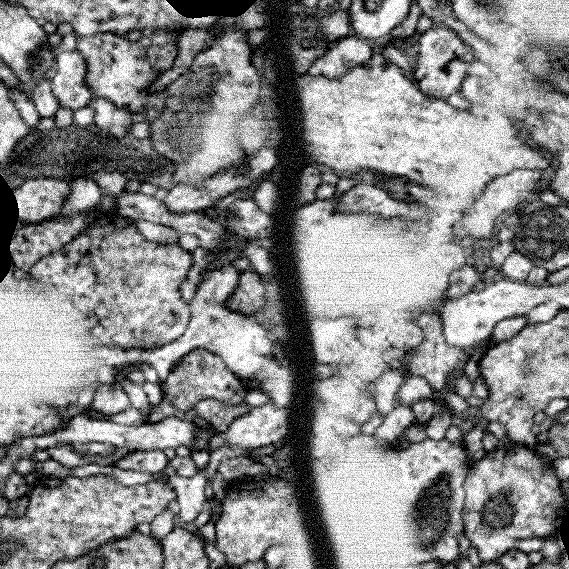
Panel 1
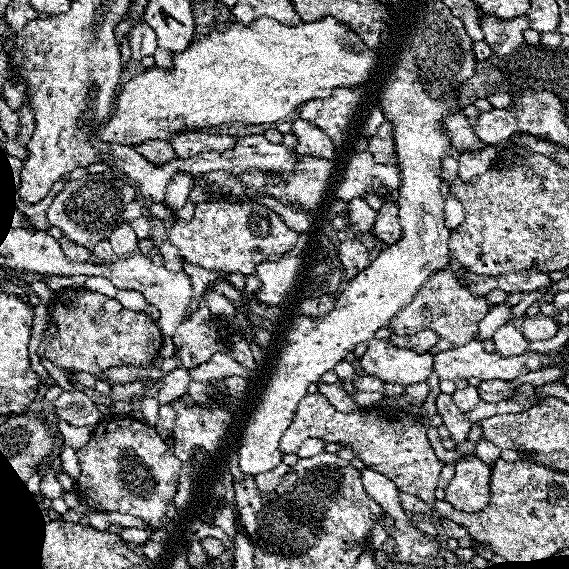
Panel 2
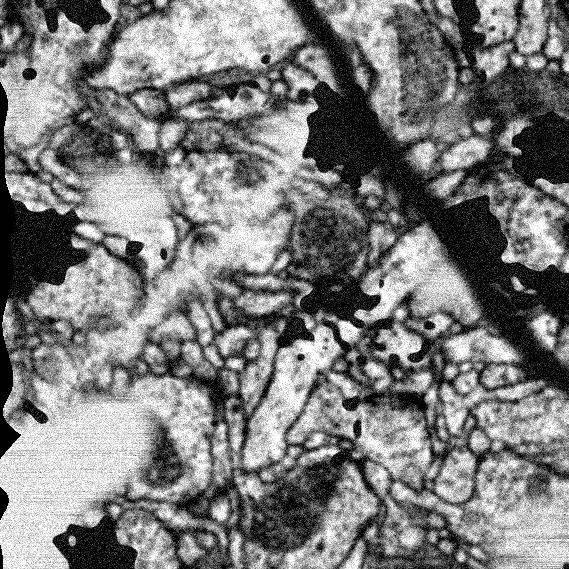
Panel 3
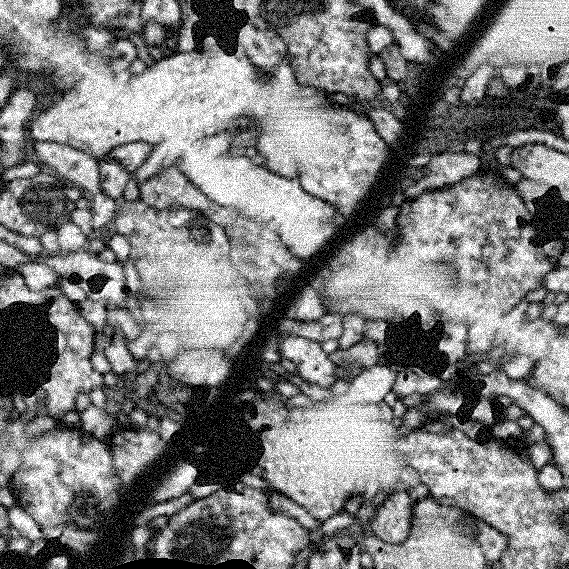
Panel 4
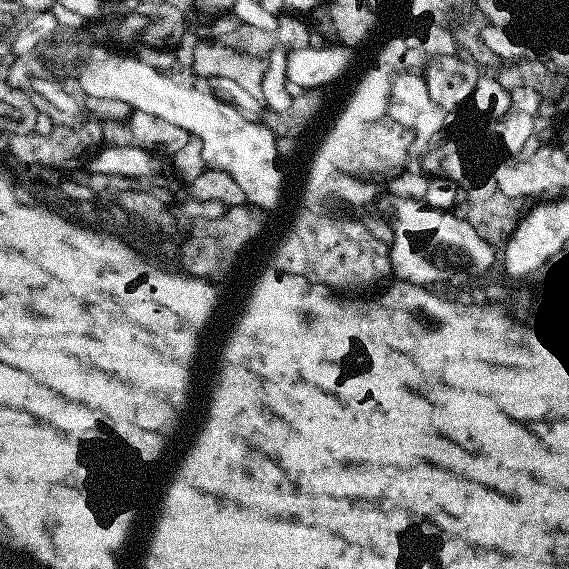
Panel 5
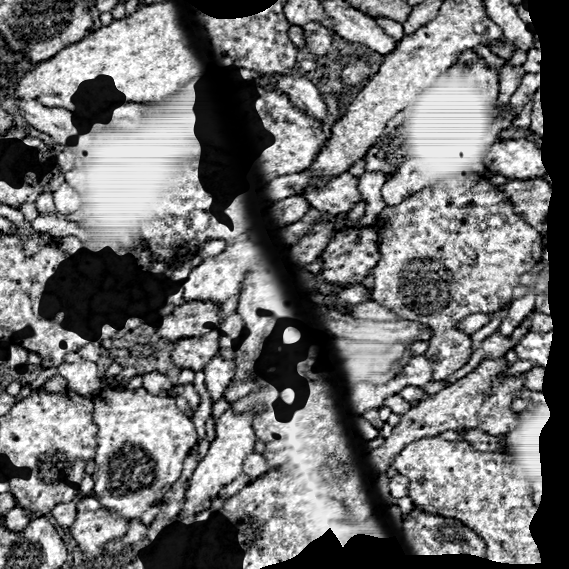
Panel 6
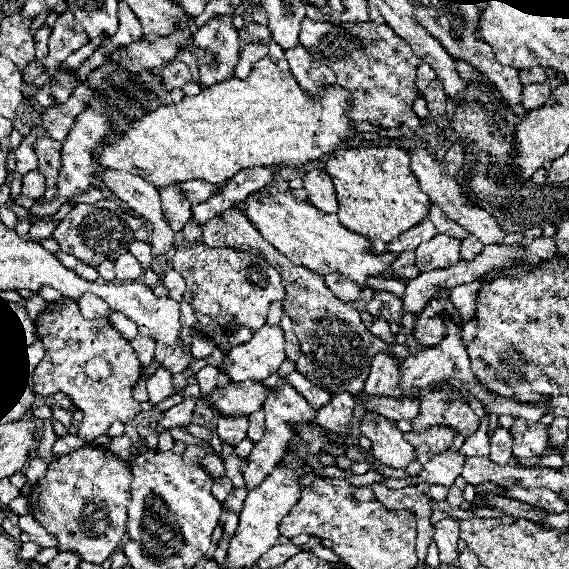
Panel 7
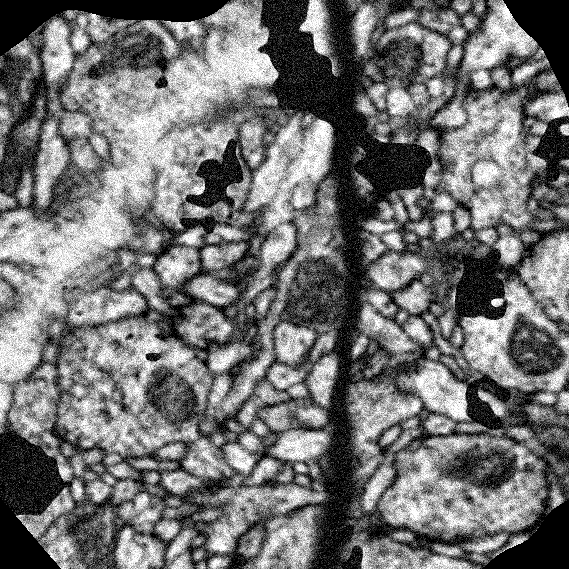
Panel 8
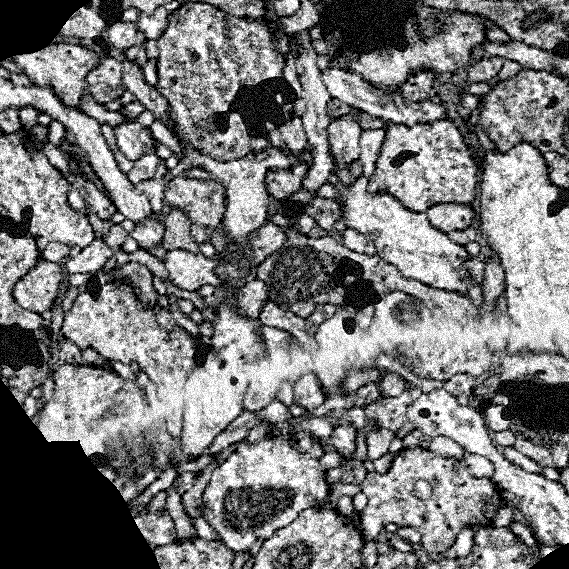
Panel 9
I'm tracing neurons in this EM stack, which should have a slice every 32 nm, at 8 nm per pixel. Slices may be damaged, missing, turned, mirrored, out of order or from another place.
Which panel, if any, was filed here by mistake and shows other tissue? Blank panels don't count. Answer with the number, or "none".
5

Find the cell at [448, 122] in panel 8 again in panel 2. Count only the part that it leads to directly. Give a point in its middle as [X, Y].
[101, 285]

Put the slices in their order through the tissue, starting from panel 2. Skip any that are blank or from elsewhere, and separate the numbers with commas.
2, 3, 1, 9, 7, 4, 8, 6

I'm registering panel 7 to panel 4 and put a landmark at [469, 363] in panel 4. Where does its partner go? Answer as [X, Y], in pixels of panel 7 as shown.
[545, 457]

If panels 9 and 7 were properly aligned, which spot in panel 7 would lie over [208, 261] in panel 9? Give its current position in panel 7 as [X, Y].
[390, 428]

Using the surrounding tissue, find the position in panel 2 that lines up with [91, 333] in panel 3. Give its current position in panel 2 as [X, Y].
[113, 383]

